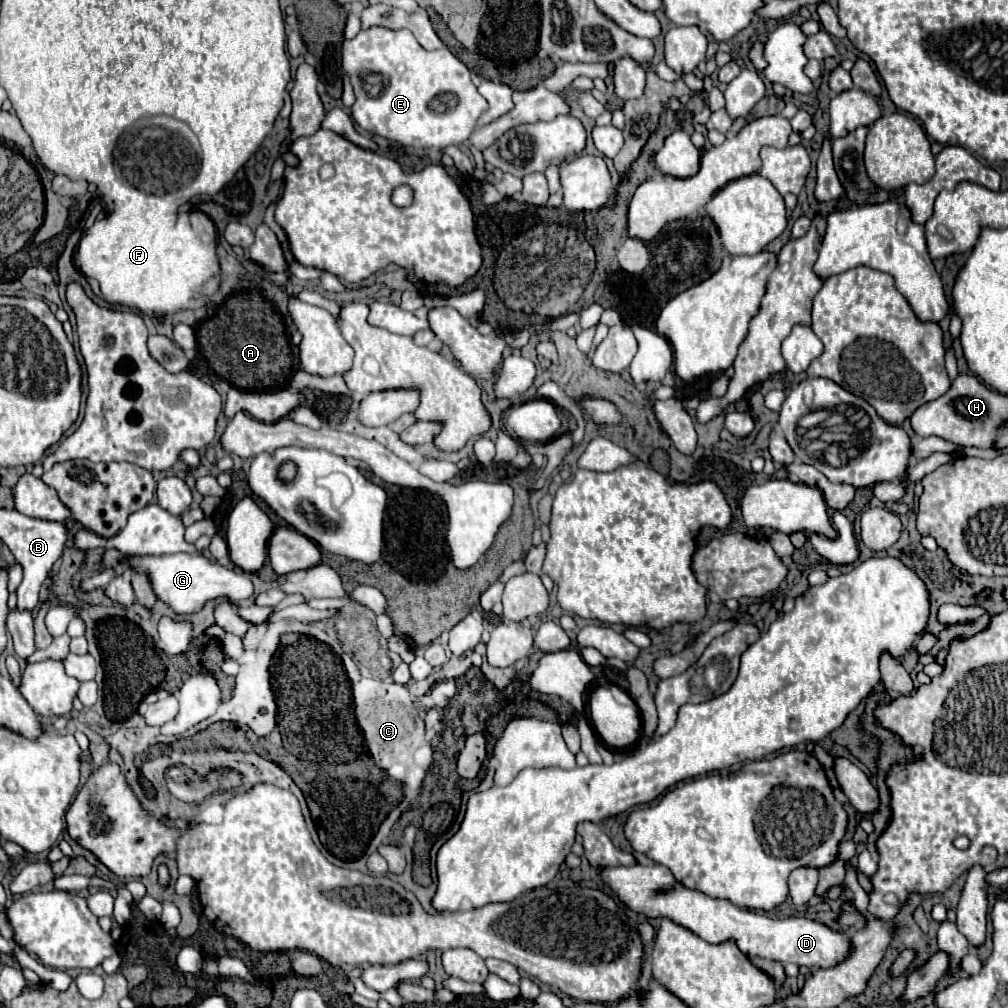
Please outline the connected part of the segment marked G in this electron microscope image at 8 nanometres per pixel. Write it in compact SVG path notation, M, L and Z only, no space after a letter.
M200 554L134 556L130 566L136 572L148 574L156 596L162 598L180 616L188 616L190 612L200 610L204 602L208 602L216 596L226 596L230 602L234 602L238 598L252 598L254 596L254 586L246 576L240 576L234 570L224 568L220 564L212 564Z

